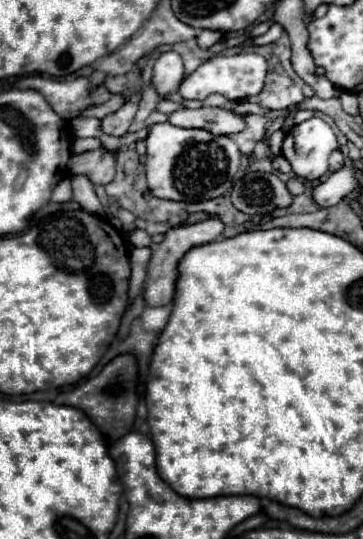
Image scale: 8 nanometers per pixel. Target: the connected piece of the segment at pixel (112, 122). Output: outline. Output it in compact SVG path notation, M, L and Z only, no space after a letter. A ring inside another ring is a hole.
M132 95L120 111L116 111L116 113L104 117L104 121L102 121L102 131L104 131L106 135L114 135L114 137L126 135L126 131L128 131L132 119L134 119L134 115L136 115L138 99L140 99L140 95Z

